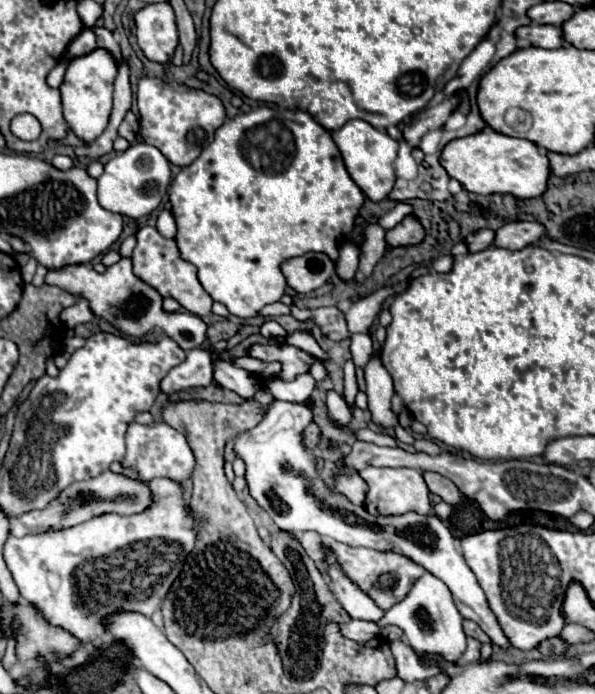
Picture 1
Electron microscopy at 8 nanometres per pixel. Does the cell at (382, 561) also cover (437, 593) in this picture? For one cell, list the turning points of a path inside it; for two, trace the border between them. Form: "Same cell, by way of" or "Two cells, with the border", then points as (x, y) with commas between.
Two cells, with the border (390, 609), (406, 598), (414, 584), (417, 583), (425, 572)

